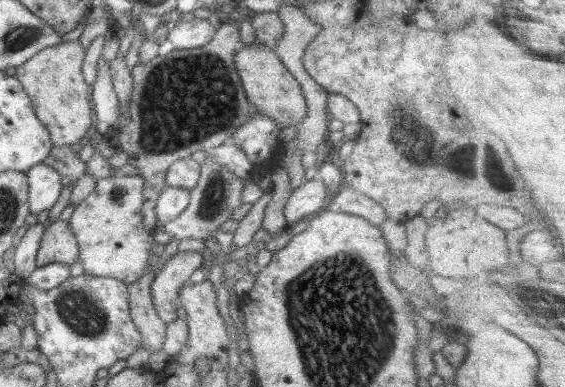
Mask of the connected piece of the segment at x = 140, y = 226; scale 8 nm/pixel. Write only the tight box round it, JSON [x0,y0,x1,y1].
[67,174,161,285]

